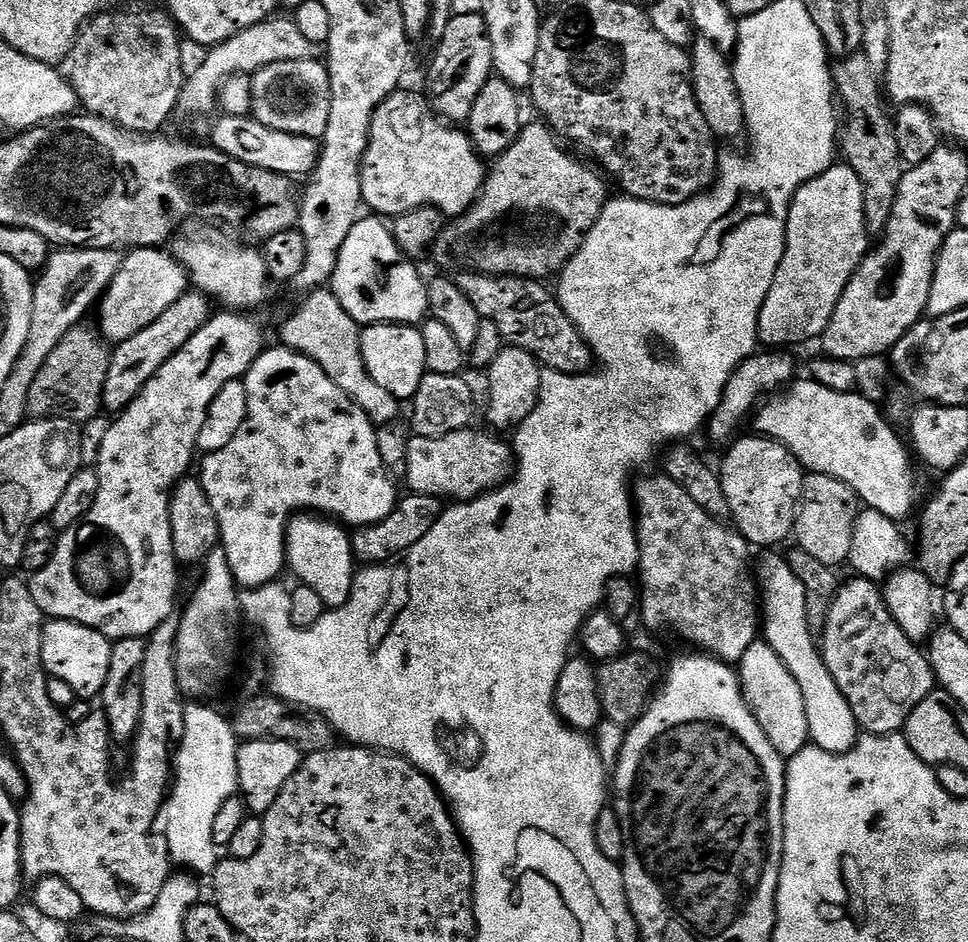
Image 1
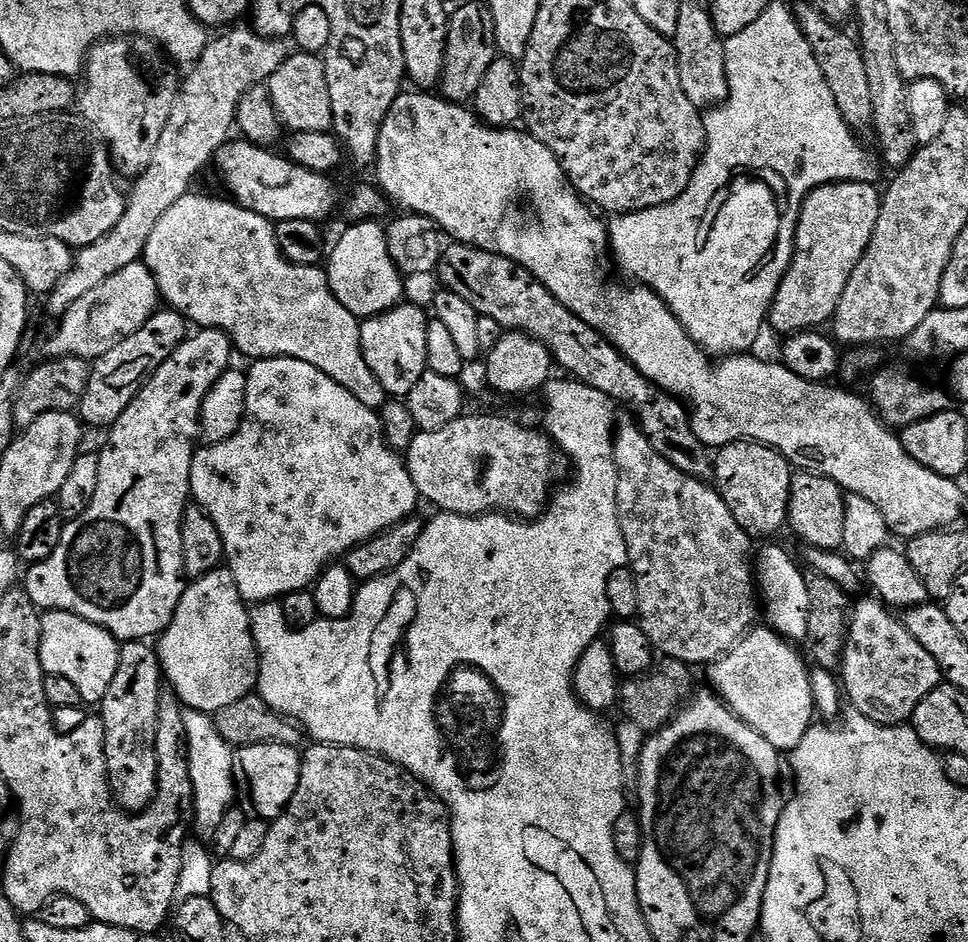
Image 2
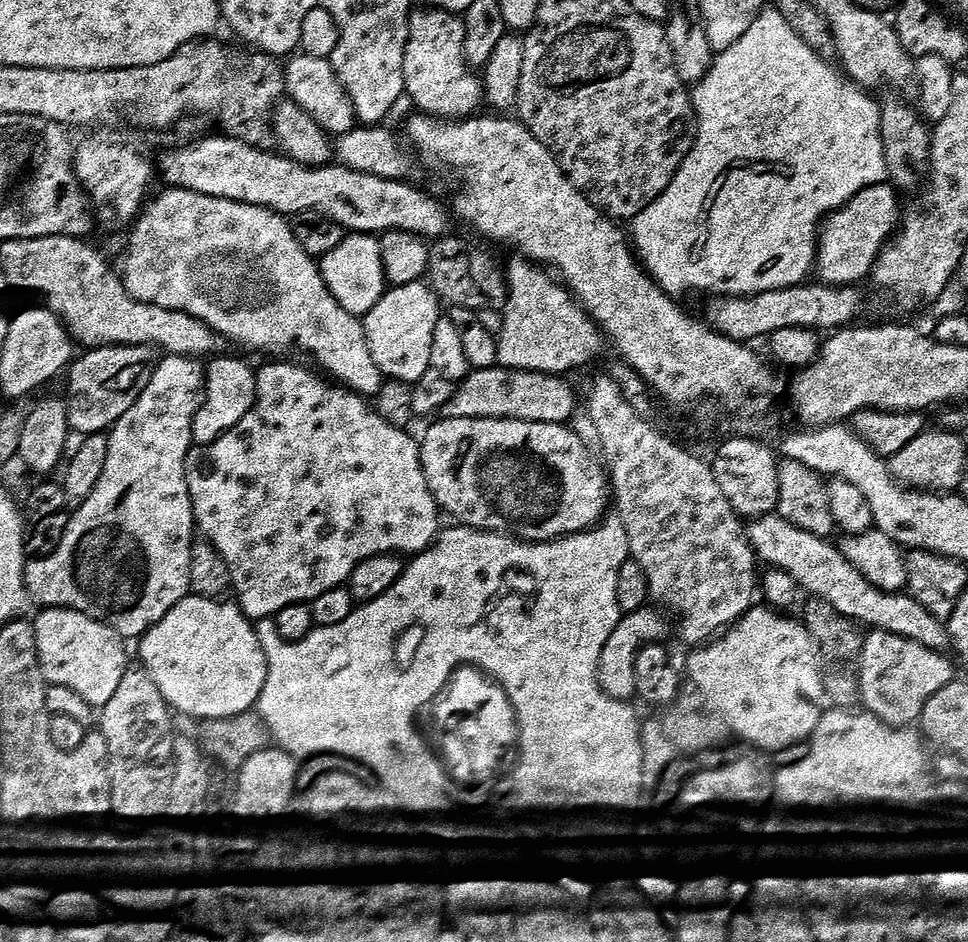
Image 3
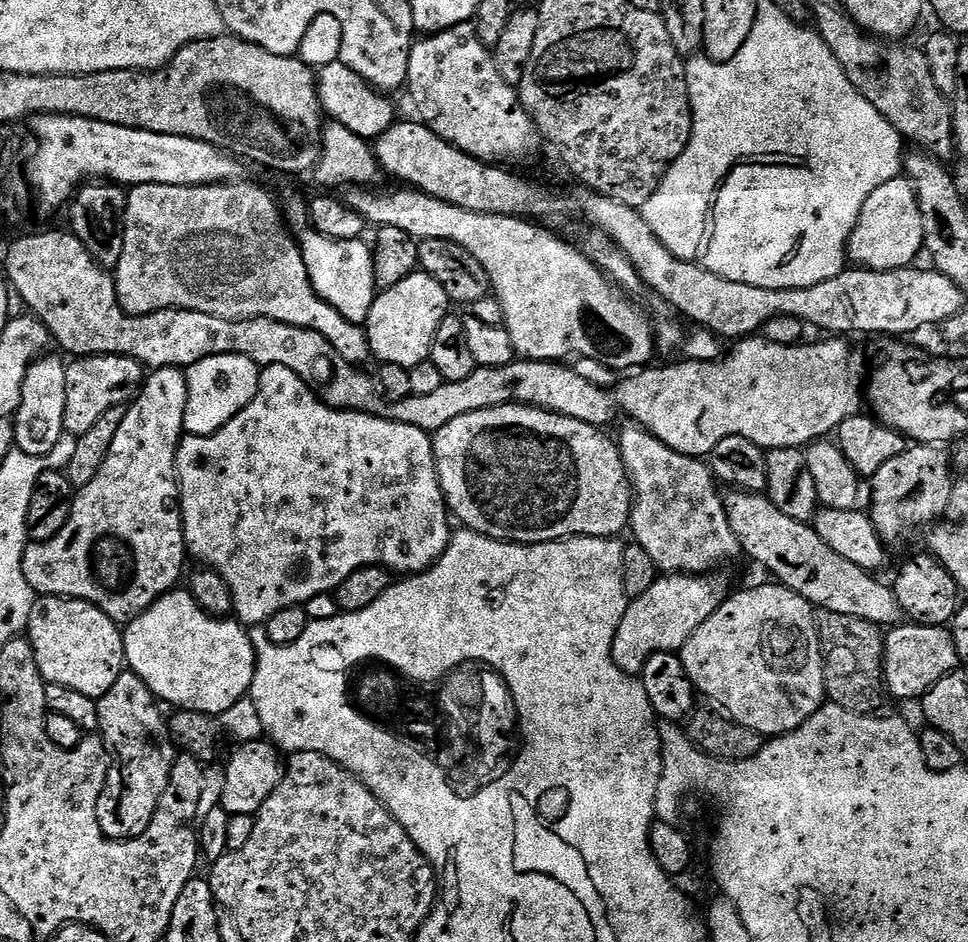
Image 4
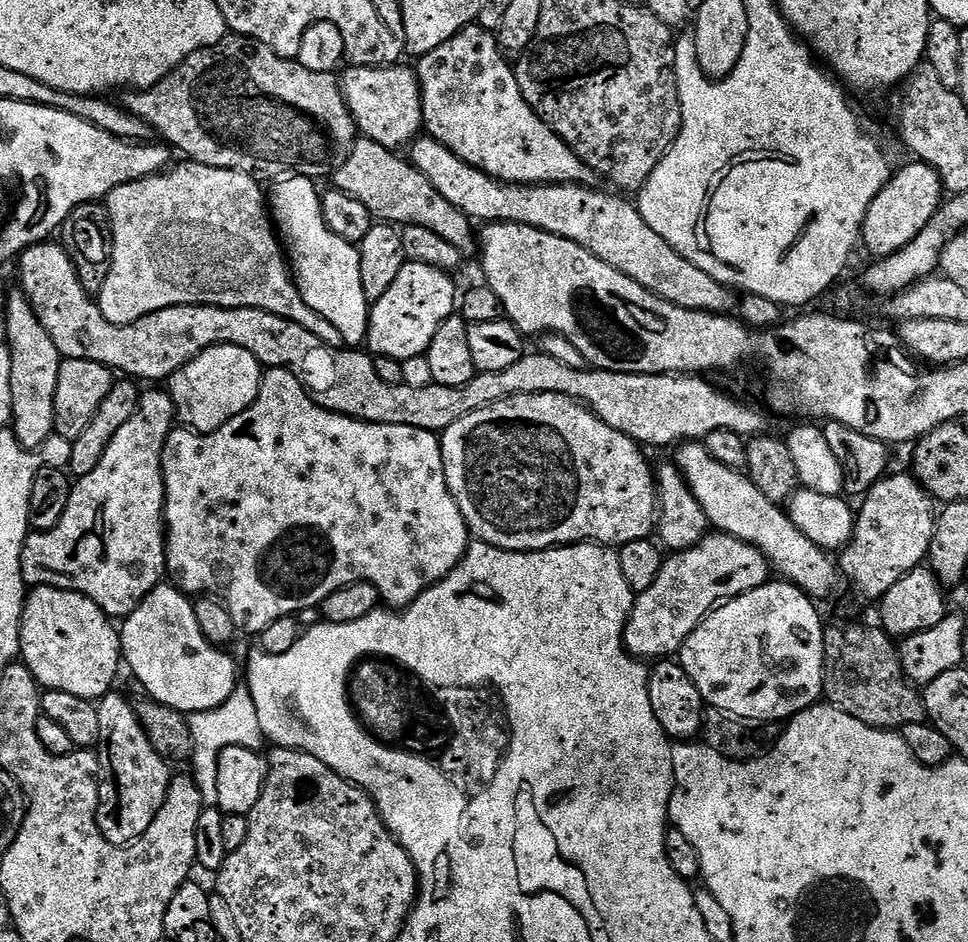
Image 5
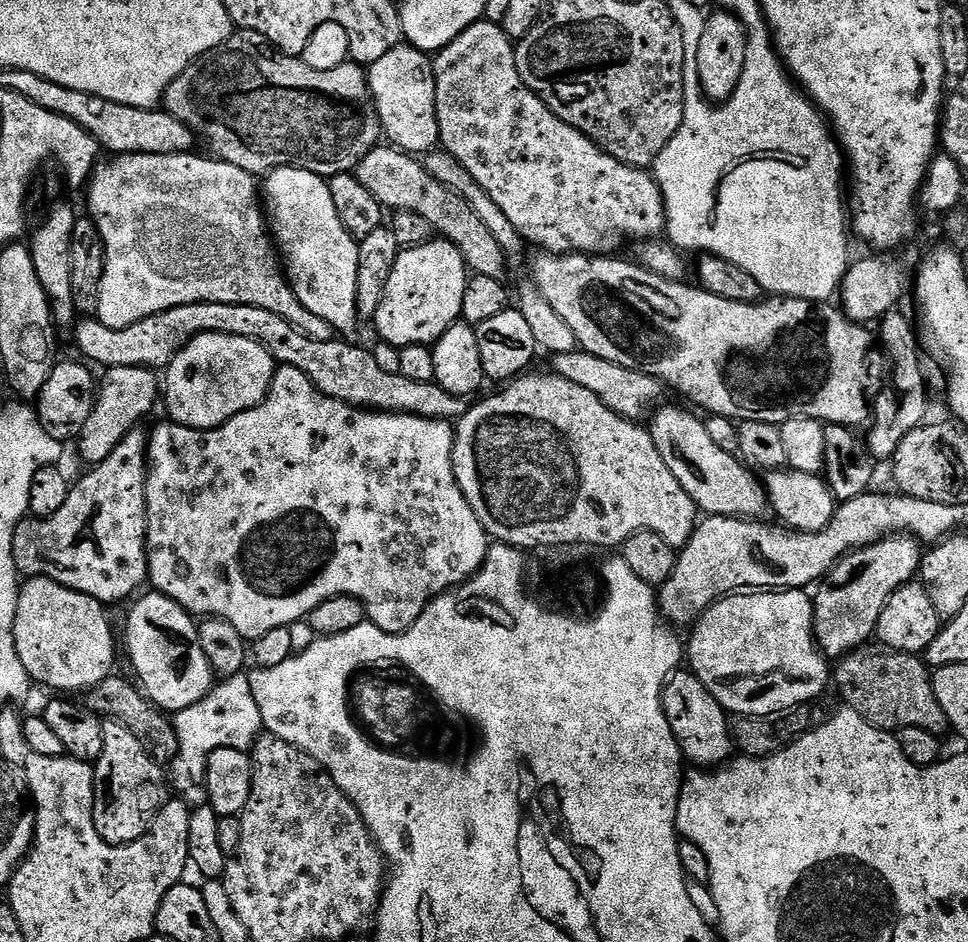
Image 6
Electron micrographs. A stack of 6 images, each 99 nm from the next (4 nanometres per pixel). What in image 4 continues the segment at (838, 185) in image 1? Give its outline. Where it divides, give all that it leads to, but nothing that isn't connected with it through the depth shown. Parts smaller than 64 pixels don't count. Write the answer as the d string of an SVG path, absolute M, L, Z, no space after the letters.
M903 175L895 176L866 198L866 206L862 206L858 214L848 247L853 265L875 272L907 268L917 263L916 255L921 255L924 247L924 231L922 210L918 210L918 198L911 180Z

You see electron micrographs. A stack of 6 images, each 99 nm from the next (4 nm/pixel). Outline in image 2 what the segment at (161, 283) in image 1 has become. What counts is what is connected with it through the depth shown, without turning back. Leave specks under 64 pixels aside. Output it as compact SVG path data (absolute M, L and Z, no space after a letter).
M137 262L118 270L102 286L94 286L70 310L59 317L56 333L48 340L49 357L81 356L82 359L94 362L102 354L114 350L118 342L130 338L142 326L146 326L149 318L161 307L160 291L156 285L154 274L148 269L147 264Z

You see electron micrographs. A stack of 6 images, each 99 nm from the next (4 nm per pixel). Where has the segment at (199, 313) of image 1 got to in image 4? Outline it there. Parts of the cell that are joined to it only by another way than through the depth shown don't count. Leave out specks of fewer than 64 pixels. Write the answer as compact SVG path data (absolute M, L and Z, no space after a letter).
M82 356L71 361L66 367L66 414L64 415L64 431L81 436L106 414L106 410L114 410L127 405L136 399L145 379L146 369L137 360L125 356Z

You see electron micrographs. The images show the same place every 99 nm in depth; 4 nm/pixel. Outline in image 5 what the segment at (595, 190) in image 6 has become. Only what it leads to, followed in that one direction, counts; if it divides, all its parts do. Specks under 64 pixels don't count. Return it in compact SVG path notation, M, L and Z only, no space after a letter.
M479 26L464 28L454 38L442 42L438 50L419 57L418 75L424 128L427 135L442 142L458 158L470 166L490 174L507 184L583 184L587 185L594 173L580 160L574 150L526 102L518 86L513 65L502 51L499 39Z

